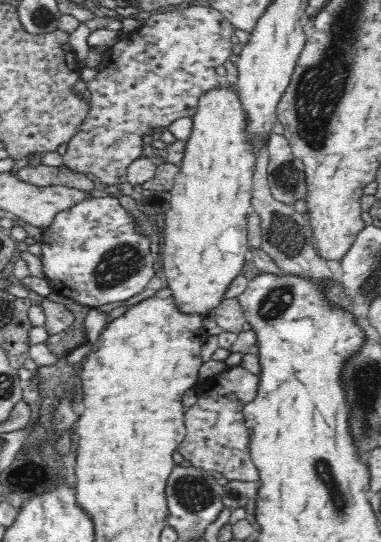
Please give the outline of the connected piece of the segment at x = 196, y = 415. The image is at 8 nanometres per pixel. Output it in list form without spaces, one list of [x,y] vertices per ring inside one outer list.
[[[239,364],[194,386],[197,401],[185,411],[186,435],[176,448],[184,460],[191,466],[221,472],[229,481],[259,482],[258,468],[250,457],[250,432],[243,414],[243,407],[255,398],[258,384],[258,375]]]

